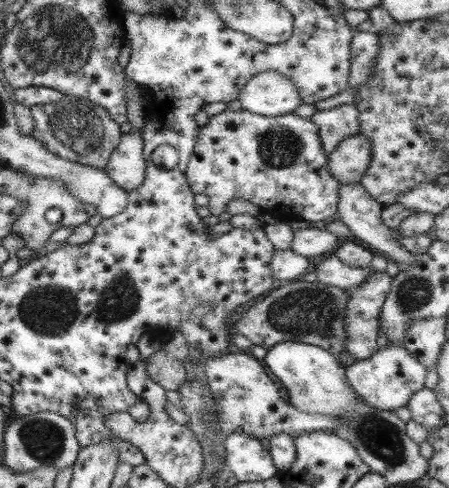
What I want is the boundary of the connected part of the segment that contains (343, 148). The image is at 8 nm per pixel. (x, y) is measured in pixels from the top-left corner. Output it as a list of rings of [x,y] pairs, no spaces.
[[[357,132],[341,140],[326,157],[329,174],[338,183],[359,183],[371,160],[370,144]]]

